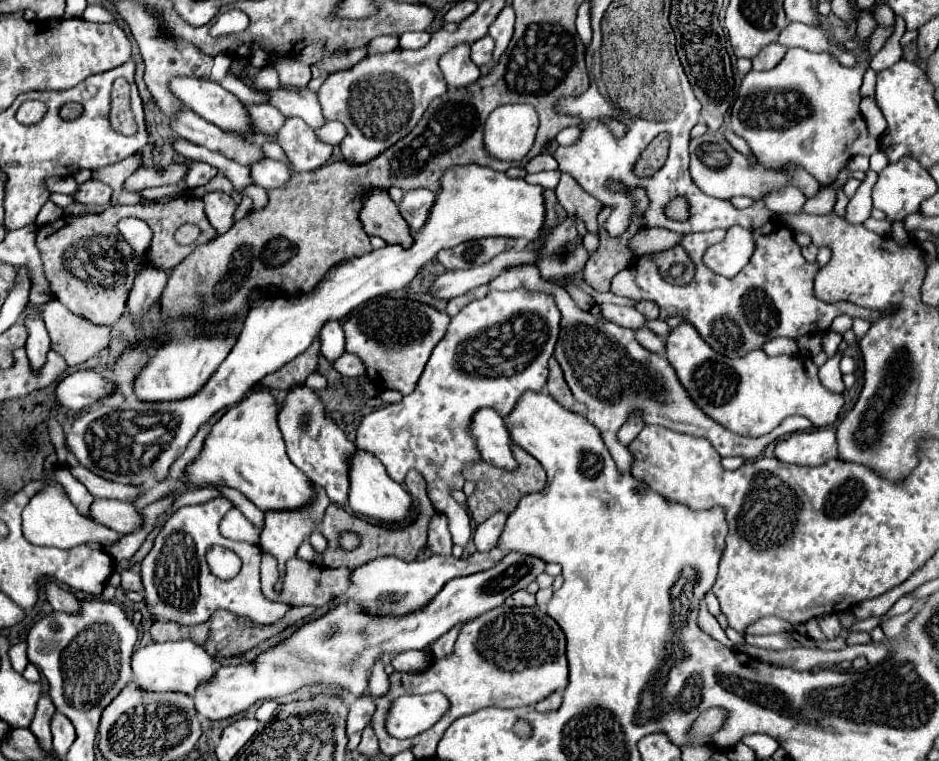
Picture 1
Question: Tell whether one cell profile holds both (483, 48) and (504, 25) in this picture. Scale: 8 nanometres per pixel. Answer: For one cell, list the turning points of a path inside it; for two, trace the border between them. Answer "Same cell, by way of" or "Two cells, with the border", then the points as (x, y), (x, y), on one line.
Two cells, with the border (488, 34), (490, 34), (490, 37), (495, 41), (493, 62)

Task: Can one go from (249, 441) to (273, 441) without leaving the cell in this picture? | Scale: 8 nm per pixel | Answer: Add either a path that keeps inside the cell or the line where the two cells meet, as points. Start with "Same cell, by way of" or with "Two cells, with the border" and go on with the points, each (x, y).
Same cell, by way of (260, 447)

